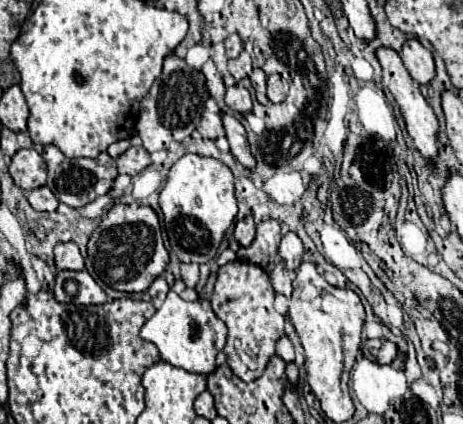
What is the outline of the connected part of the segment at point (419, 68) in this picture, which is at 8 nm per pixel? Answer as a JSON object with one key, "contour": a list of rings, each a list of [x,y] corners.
{"contour":[[[408,40],[402,46],[400,58],[402,58],[408,74],[412,76],[412,80],[418,84],[430,84],[432,78],[436,76],[432,52],[426,50],[418,40]]]}

